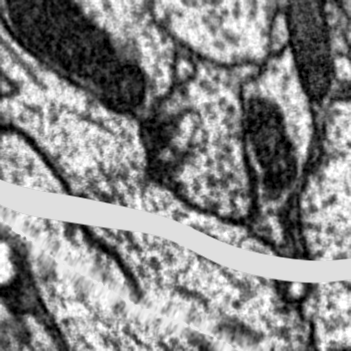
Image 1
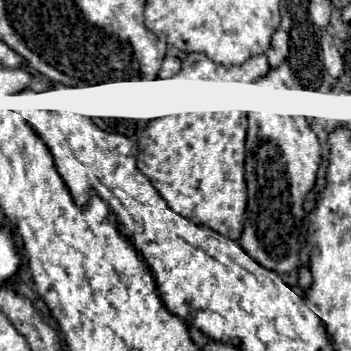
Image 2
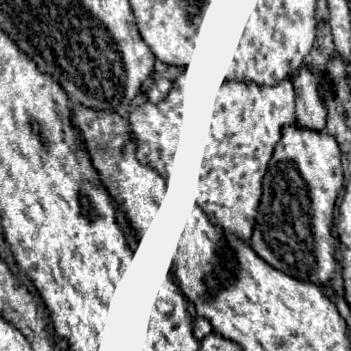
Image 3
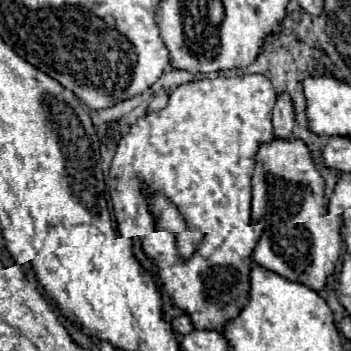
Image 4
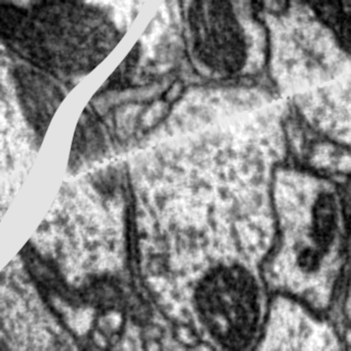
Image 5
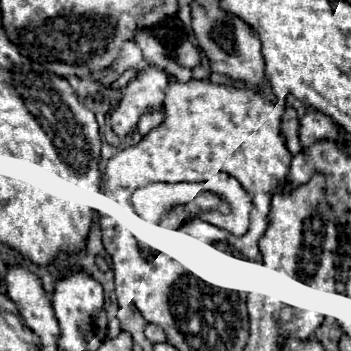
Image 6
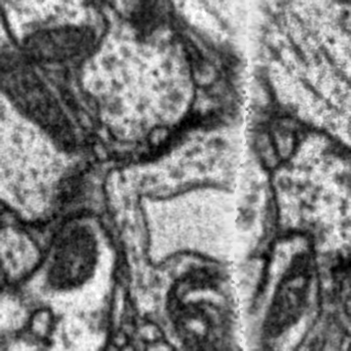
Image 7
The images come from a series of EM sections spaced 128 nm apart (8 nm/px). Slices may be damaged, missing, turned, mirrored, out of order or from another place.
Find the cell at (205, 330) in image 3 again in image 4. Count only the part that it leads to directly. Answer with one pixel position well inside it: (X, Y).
(181, 325)

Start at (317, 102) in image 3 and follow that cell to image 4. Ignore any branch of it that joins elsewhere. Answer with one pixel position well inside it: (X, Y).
(283, 116)

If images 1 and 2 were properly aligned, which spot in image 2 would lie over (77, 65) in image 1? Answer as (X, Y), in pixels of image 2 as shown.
(71, 64)

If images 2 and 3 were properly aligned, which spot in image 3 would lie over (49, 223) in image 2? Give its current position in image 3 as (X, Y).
(27, 198)

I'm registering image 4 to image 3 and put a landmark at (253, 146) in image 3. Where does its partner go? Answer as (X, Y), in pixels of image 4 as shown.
(229, 139)

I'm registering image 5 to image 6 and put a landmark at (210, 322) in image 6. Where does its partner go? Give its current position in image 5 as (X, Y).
(236, 322)

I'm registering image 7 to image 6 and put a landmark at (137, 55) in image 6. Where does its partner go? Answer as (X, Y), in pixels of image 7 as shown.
(136, 62)

